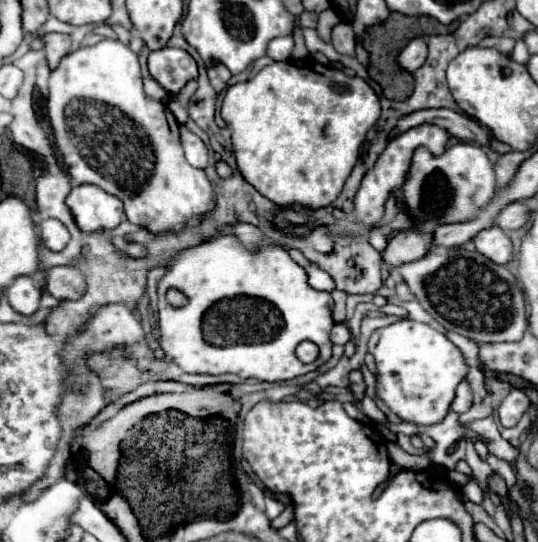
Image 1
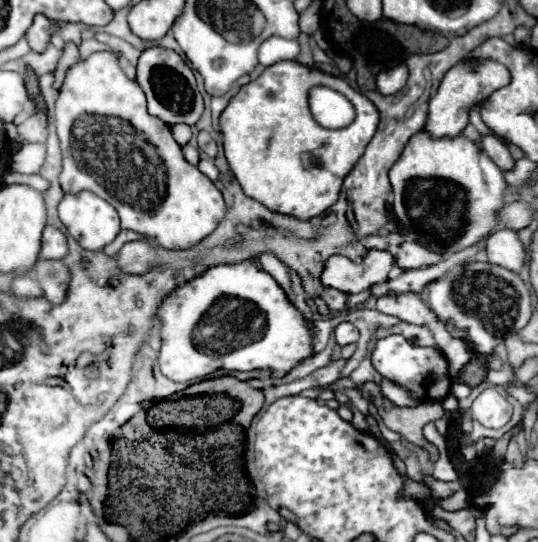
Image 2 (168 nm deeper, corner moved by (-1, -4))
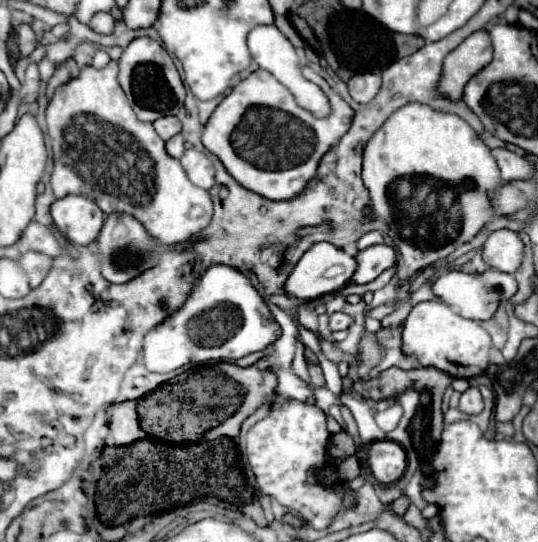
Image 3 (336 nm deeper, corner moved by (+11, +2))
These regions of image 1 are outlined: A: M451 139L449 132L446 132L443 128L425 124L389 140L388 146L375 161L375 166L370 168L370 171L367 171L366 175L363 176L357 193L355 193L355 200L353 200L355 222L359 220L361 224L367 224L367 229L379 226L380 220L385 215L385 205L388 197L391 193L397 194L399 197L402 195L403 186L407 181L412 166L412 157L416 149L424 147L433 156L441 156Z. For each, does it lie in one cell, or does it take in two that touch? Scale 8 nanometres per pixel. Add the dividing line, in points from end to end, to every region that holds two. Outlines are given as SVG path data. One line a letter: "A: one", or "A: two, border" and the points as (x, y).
A: one

